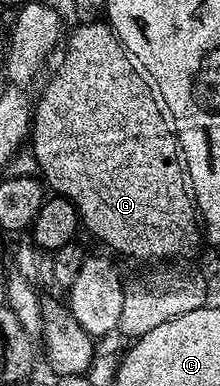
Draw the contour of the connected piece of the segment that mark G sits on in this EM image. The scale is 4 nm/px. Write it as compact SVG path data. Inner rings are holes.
M96 22L93 24L79 24L76 32L66 37L67 53L63 56L63 65L59 68L59 73L48 82L40 94L39 100L33 104L33 121L29 133L29 151L35 156L38 164L38 171L45 181L46 187L56 196L63 196L79 211L79 219L82 227L87 228L104 244L112 253L120 252L123 256L128 256L131 260L167 260L163 262L179 262L182 256L191 256L201 244L201 220L197 215L195 201L191 194L189 181L185 175L185 165L183 157L179 151L179 142L175 138L172 125L153 91L146 75L137 67L131 59L123 44L117 38L117 34L106 22Z

